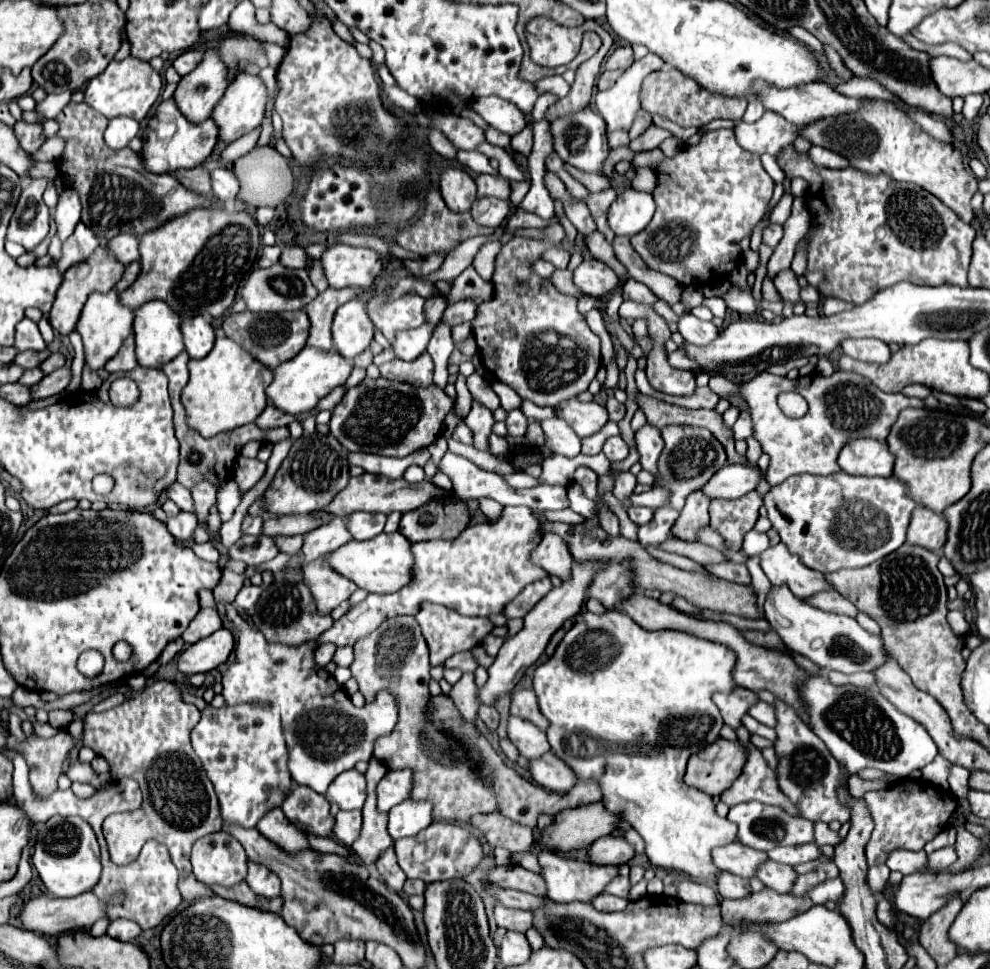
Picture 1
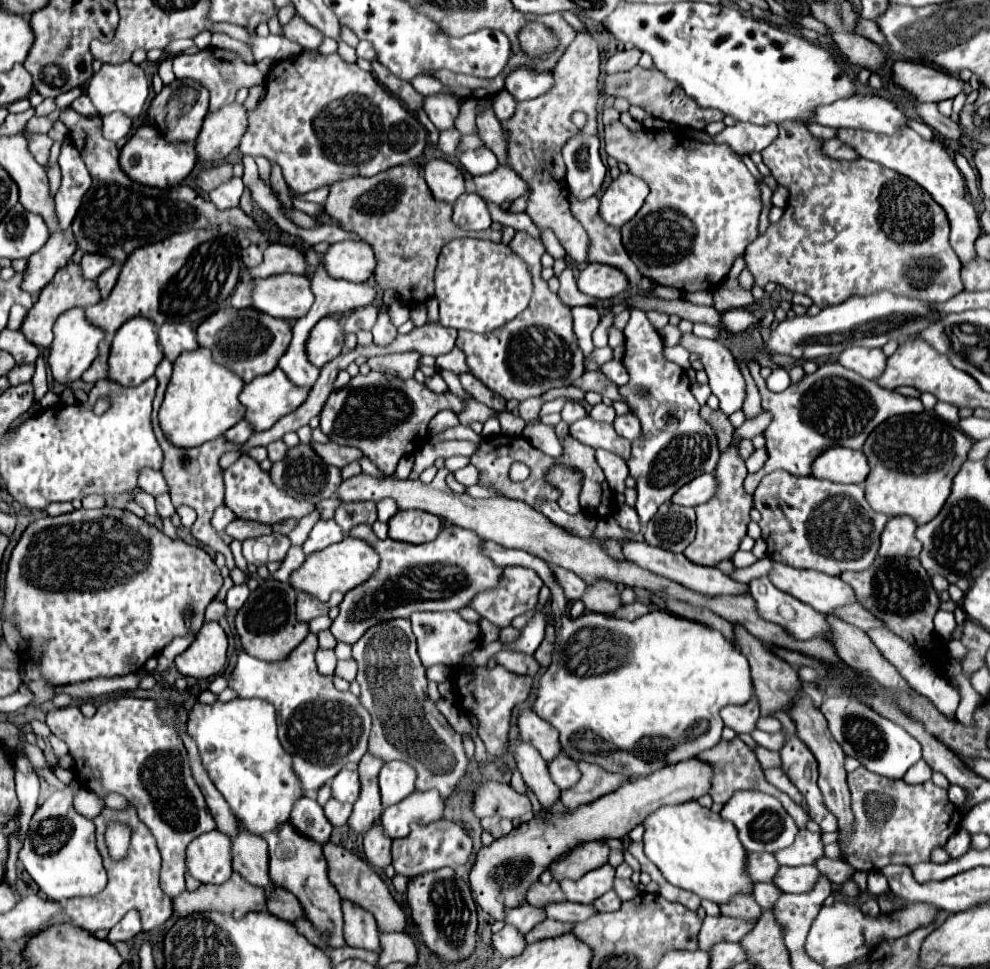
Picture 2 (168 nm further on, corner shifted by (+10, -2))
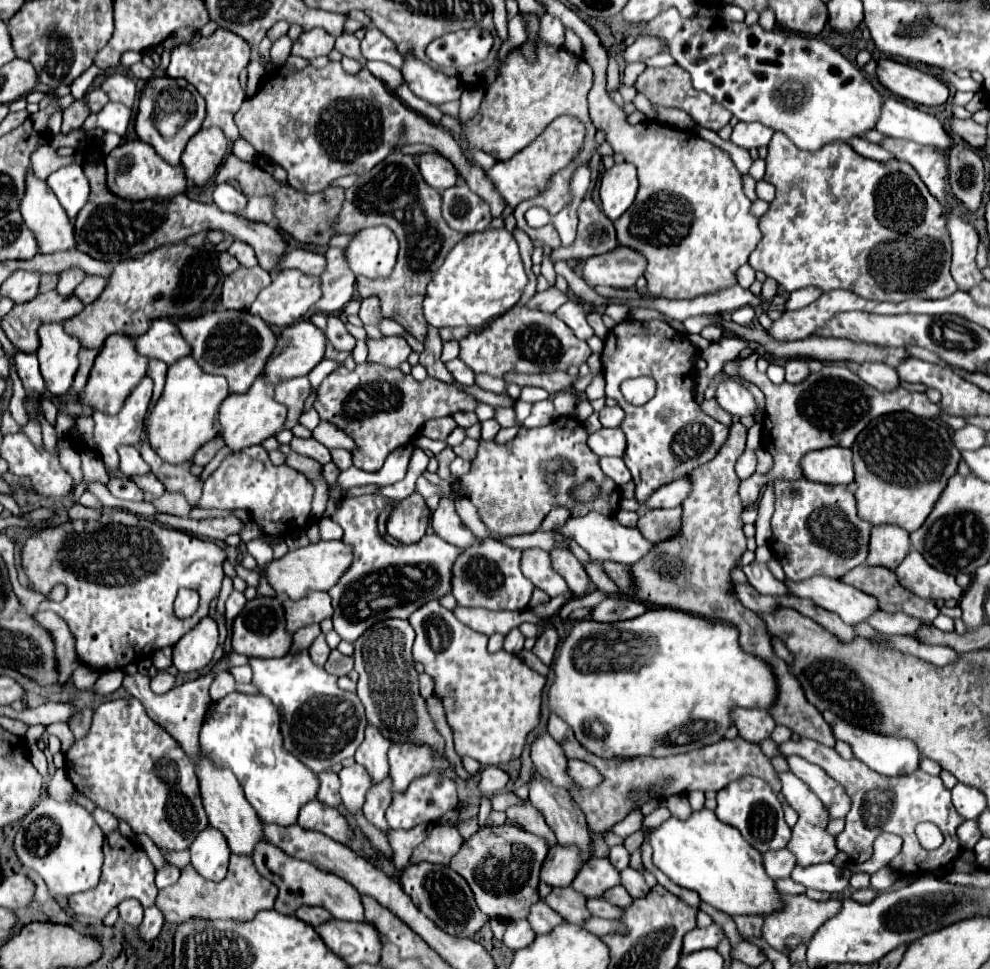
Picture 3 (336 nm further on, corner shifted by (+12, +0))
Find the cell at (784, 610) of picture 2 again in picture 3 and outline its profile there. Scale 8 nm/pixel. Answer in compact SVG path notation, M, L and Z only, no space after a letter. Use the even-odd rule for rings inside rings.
M754 561L754 563L746 565L746 567L742 567L742 571L746 573L748 583L750 583L758 593L762 593L762 595L770 595L770 597L774 597L774 599L788 595L786 585L784 585L782 581L778 581L778 579L766 569L764 563Z

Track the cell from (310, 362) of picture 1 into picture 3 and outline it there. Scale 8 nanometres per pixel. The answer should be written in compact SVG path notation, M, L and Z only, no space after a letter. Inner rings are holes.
M258 377L246 393L232 393L224 399L220 413L218 413L218 421L224 429L222 433L224 433L226 445L236 453L244 447L260 445L266 437L282 429L286 421L286 413L288 413L286 405L274 399L274 383L270 383L266 377Z

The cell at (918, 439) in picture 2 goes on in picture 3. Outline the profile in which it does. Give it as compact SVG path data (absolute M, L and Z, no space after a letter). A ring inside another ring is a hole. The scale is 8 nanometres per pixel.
M888 413L870 421L870 425L856 437L852 445L854 453L854 473L856 473L856 491L858 515L872 525L896 523L902 525L908 533L916 531L926 517L932 513L936 501L940 499L948 479L956 473L960 451L952 441L948 425L940 419L922 419L912 413Z

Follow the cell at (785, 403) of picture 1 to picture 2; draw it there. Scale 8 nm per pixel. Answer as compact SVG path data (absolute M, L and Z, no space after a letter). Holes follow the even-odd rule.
M760 411L756 417L752 417L752 419L748 419L740 429L736 429L734 433L738 435L738 437L742 437L742 439L748 439L748 437L756 437L756 435L760 435L760 433L764 433L764 429L768 427L768 423L770 423L770 419L772 419L772 415L768 413L768 411Z

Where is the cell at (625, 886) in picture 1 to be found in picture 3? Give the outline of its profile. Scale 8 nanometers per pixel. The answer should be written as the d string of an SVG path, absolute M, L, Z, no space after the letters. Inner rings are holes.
M626 867L626 869L620 873L620 877L622 877L622 885L626 887L626 891L628 891L632 897L644 897L644 895L648 893L648 885L644 883L644 877L642 877L638 871Z

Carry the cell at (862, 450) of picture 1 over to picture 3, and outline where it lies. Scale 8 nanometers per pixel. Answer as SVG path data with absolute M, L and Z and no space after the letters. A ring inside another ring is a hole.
M826 447L820 451L810 451L802 459L804 477L818 483L842 483L850 485L854 481L852 451L844 447Z

